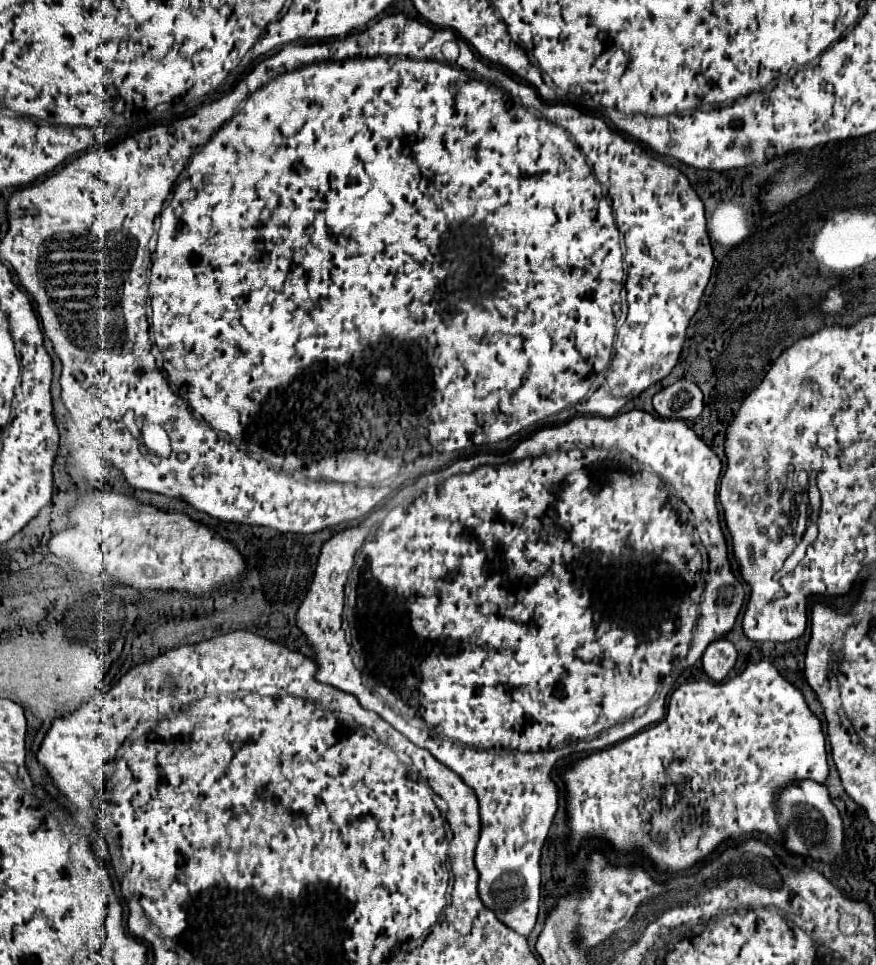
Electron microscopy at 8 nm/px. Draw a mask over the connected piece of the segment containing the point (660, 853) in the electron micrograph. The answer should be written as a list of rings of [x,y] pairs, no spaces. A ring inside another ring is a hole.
[[[762,661],[750,665],[744,673],[724,683],[686,683],[672,693],[668,713],[660,723],[576,761],[574,767],[568,767],[562,773],[562,779],[568,787],[572,837],[570,853],[576,853],[586,837],[600,837],[610,841],[622,853],[638,849],[648,855],[660,869],[680,871],[694,865],[696,859],[711,856],[726,837],[746,837],[758,831],[770,835],[776,841],[784,841],[782,829],[778,827],[776,813],[772,809],[772,793],[792,779],[812,779],[824,783],[826,777],[828,763],[822,725],[818,717],[814,717],[806,707],[802,693],[790,685],[770,663]],[[676,759],[688,765],[688,773],[680,775],[674,783],[668,783],[670,773],[664,769]],[[670,787],[676,793],[674,809],[682,813],[682,819],[674,821],[670,833],[652,835],[652,813],[670,813],[670,805],[666,801],[666,791]],[[690,807],[694,815],[692,823],[684,819],[688,817]]]

